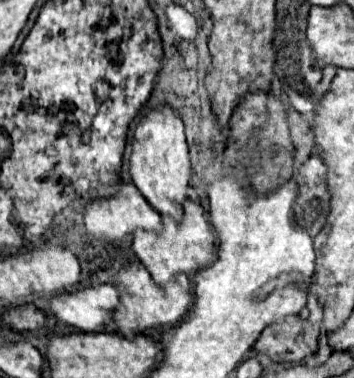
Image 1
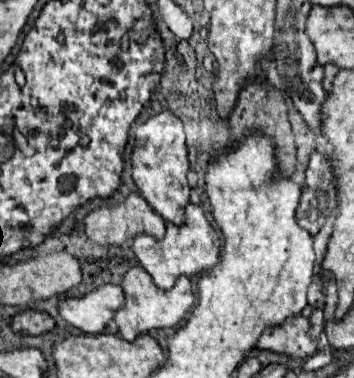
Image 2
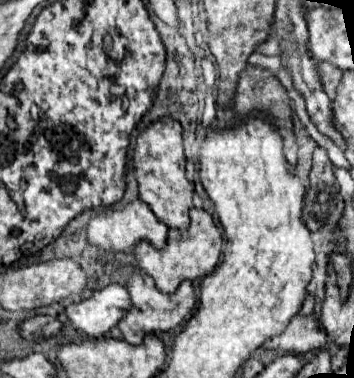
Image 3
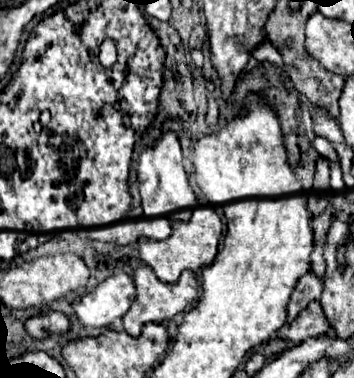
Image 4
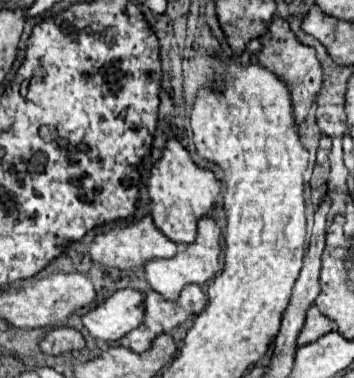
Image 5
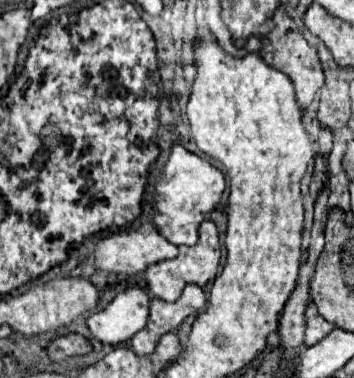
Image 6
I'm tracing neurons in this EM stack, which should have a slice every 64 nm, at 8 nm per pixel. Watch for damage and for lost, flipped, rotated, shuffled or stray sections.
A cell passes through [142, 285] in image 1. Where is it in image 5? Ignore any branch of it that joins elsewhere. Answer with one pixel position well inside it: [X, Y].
[161, 316]

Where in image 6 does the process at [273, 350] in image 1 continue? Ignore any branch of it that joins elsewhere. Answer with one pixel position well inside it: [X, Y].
[318, 329]

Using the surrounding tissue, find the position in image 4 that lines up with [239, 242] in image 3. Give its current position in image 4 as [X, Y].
[239, 229]

